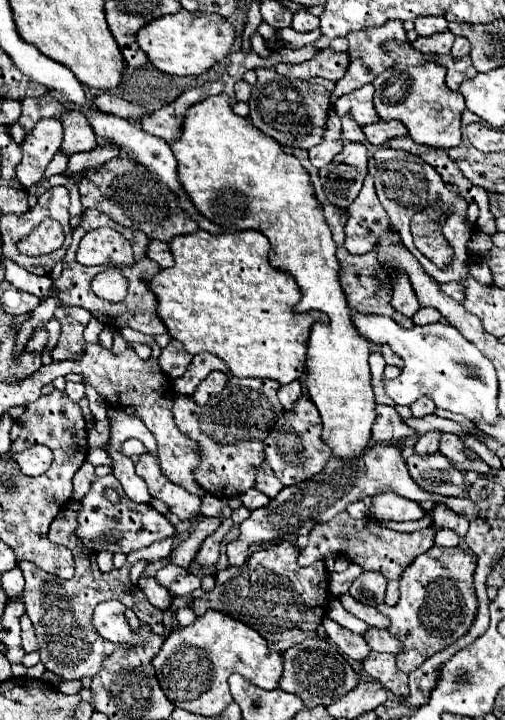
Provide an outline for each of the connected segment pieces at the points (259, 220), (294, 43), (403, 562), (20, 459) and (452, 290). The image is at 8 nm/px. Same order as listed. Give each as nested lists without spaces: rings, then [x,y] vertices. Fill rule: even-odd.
[[[225,95],[207,97],[201,103],[189,107],[183,123],[181,139],[171,143],[171,151],[177,157],[179,179],[197,207],[209,221],[221,225],[227,231],[245,231],[255,229],[261,231],[271,243],[269,261],[273,267],[291,273],[301,289],[301,301],[293,307],[299,313],[317,309],[329,315],[331,323],[315,323],[309,337],[307,351],[307,389],[311,401],[317,405],[323,419],[323,441],[331,447],[333,455],[339,459],[355,459],[361,457],[371,441],[371,427],[375,421],[375,395],[371,389],[371,373],[369,373],[369,343],[359,337],[357,329],[351,323],[351,309],[343,295],[343,289],[337,279],[339,261],[335,257],[335,241],[331,237],[331,229],[323,217],[323,207],[315,197],[313,181],[309,173],[303,169],[295,155],[287,155],[281,151],[279,143],[259,129],[245,123],[243,117],[235,115],[229,107],[229,99]]]
[[[287,27],[280,29],[279,33],[285,42],[284,47],[292,50],[300,49],[309,43],[315,43],[315,41],[319,41],[319,37],[321,37],[321,31],[319,31],[319,29],[307,33],[299,33],[291,27]]]
[[[439,505],[433,509],[431,513],[433,523],[437,529],[421,529],[413,532],[399,532],[393,529],[383,527],[381,523],[377,523],[371,517],[363,517],[363,519],[353,519],[347,511],[339,513],[337,517],[333,517],[327,523],[319,523],[311,529],[309,535],[309,543],[305,549],[301,549],[297,561],[303,567],[309,567],[315,561],[323,561],[327,557],[333,555],[343,555],[347,559],[351,559],[353,563],[357,563],[359,567],[363,567],[363,571],[375,571],[381,573],[387,579],[387,593],[385,593],[385,603],[387,605],[395,605],[399,601],[399,579],[403,575],[403,571],[407,569],[407,565],[411,565],[411,561],[421,555],[423,551],[433,547],[433,537],[435,531],[447,527],[453,529],[459,537],[465,537],[469,523],[465,521],[465,517],[459,517],[455,513],[451,513],[451,509],[447,509],[445,505]]]
[[[35,445],[15,457],[17,457],[17,463],[25,475],[41,475],[43,471],[49,469],[49,465],[53,461],[51,449],[43,447],[43,445]]]
[[[445,283],[445,285],[441,285],[441,289],[443,289],[443,293],[447,293],[449,297],[453,297],[455,301],[463,301],[463,299],[465,299],[465,295],[463,295],[463,285],[459,285],[459,283]]]

